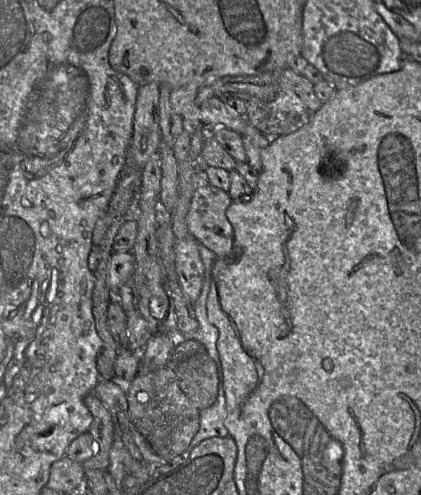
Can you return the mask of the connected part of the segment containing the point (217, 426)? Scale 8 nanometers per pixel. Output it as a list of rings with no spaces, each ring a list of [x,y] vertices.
[[[221,368],[219,379],[220,381],[217,400],[209,408],[199,411],[200,418],[199,429],[194,438],[192,439],[188,448],[182,454],[178,455],[171,461],[168,461],[168,465],[152,468],[152,476],[158,473],[169,472],[172,469],[172,467],[180,465],[181,463],[186,461],[191,451],[203,440],[212,437],[229,436],[229,432],[224,424],[225,418],[227,416],[227,407],[226,407],[226,396],[222,384]]]

